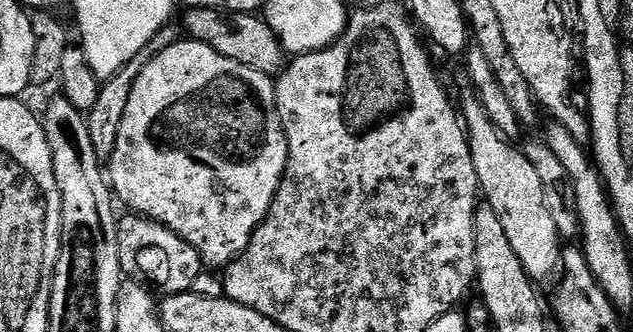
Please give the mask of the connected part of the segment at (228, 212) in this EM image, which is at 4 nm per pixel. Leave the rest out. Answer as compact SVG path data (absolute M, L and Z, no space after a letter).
M186 38L184 41L173 43L170 47L160 48L152 61L145 66L143 73L139 73L131 89L131 101L127 101L127 113L123 113L123 125L119 125L117 148L107 161L107 178L114 196L120 202L122 199L132 214L144 215L147 219L164 223L167 229L183 237L183 241L190 243L200 253L201 262L206 268L224 269L233 260L245 254L257 226L267 217L273 198L276 197L277 190L285 179L288 156L287 137L279 121L277 88L274 80L263 73L255 73L255 69L247 69L247 65L239 65L239 61L231 61L231 57L215 53L215 49L211 49L205 43Z

